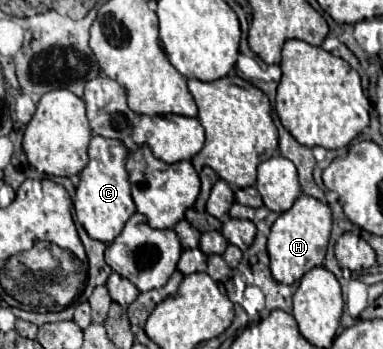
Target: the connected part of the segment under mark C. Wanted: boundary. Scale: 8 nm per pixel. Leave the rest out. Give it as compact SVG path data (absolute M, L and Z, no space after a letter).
M93 136L89 142L89 164L83 168L81 182L77 186L77 194L73 200L75 216L87 234L103 244L111 244L115 236L123 230L125 222L135 214L135 204L131 198L131 186L125 170L127 148L109 138Z

